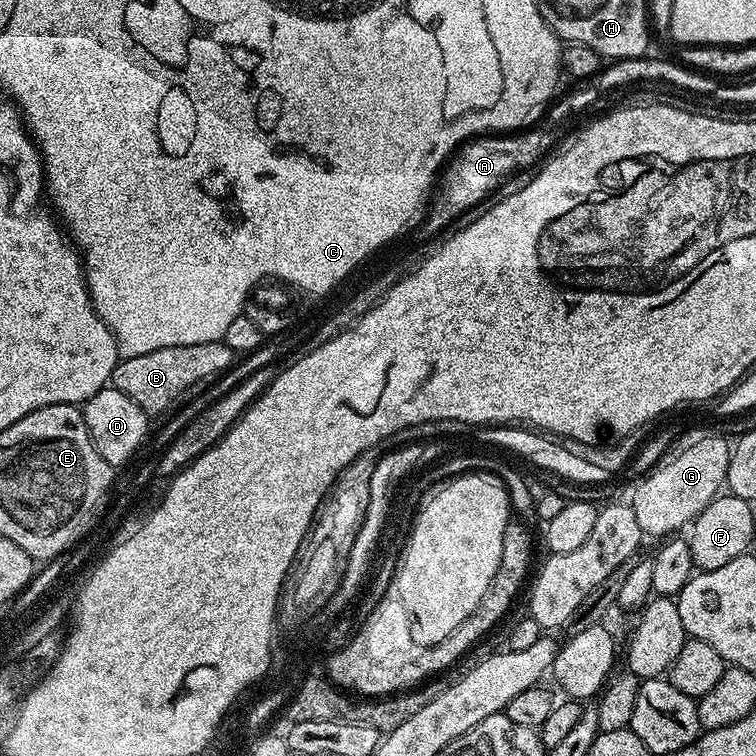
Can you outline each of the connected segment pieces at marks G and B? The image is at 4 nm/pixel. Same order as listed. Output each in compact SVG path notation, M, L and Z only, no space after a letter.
M692 428L685 436L676 436L664 456L639 477L640 485L633 490L630 503L645 537L664 538L679 533L676 531L683 524L691 525L703 508L721 495L728 478L730 444L719 434L707 432L704 428Z
M221 341L202 342L194 346L166 346L166 350L150 350L150 354L128 354L112 371L111 387L117 388L126 398L138 402L149 414L164 412L187 388L199 380L211 381L228 372L234 364L234 353Z

